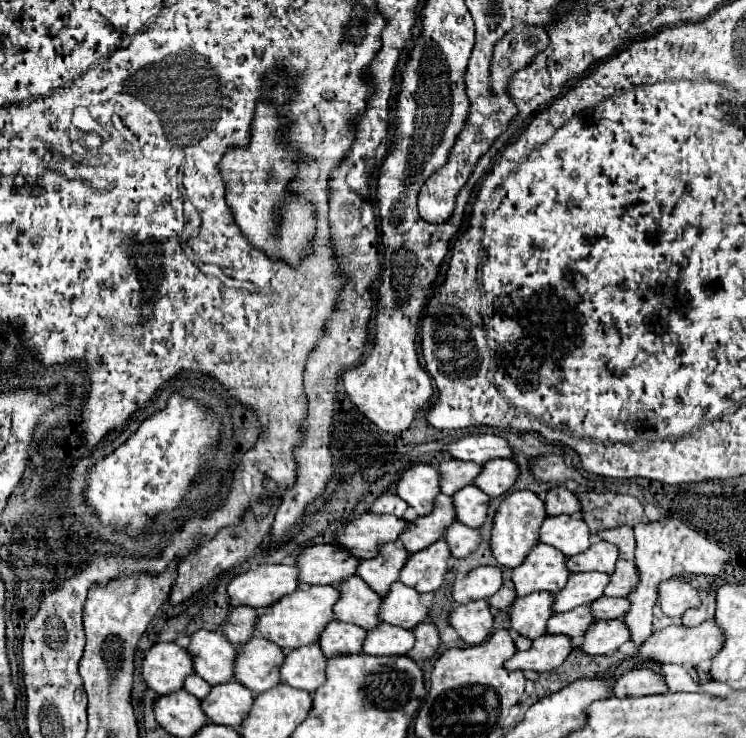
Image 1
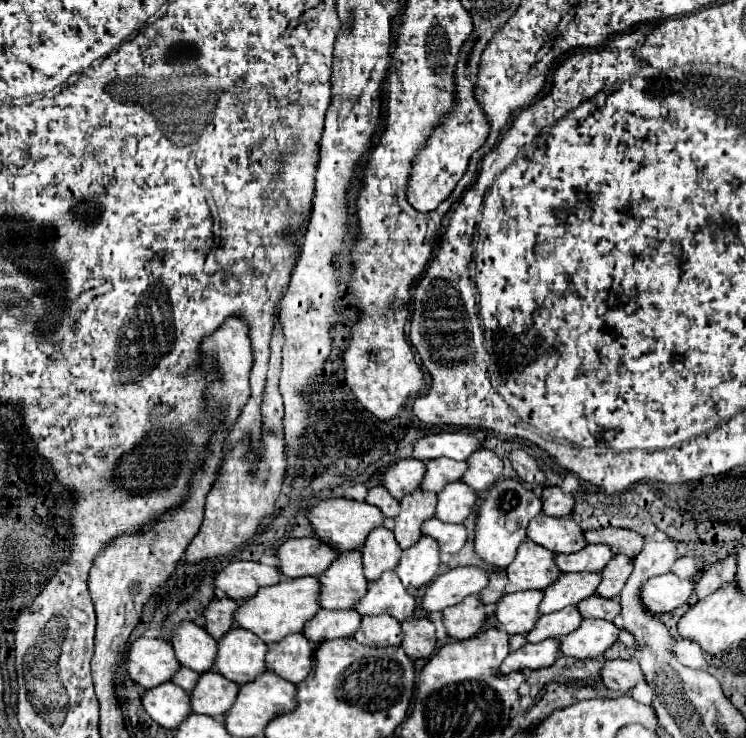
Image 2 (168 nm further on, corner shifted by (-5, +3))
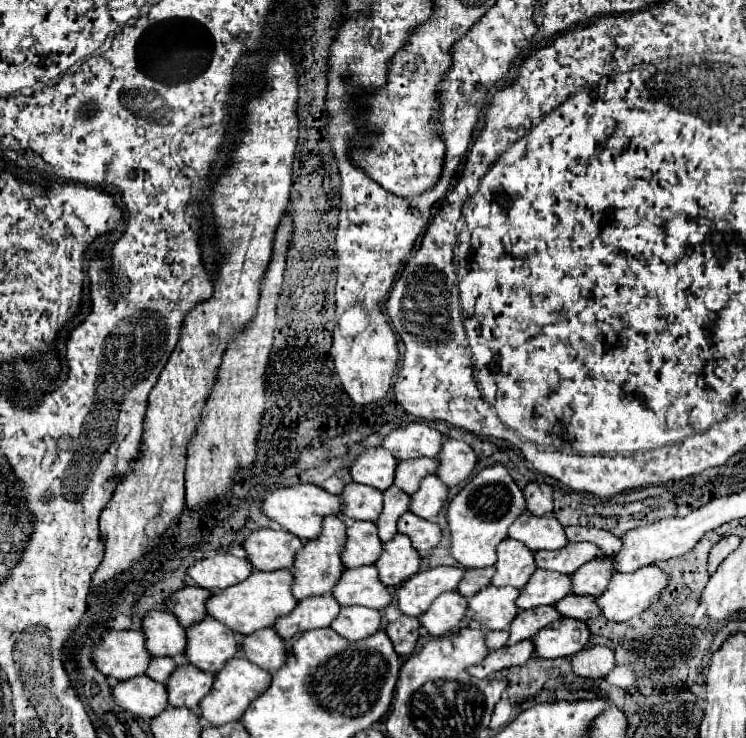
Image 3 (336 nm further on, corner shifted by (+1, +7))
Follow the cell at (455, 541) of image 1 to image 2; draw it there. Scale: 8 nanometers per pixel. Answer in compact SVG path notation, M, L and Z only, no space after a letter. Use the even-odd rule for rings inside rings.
M425 520L421 524L421 532L437 540L441 552L459 552L467 540L467 532L463 524L443 524L441 520Z

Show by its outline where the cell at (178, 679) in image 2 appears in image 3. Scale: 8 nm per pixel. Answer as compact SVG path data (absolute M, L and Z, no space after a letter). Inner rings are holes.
M151 658L151 664L149 664L149 670L147 670L147 676L151 676L153 680L161 682L161 684L167 684L167 678L175 672L177 664L173 662L173 658Z

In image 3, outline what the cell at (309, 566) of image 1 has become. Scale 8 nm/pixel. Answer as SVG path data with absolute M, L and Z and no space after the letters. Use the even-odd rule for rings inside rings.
M257 530L245 538L243 548L257 570L281 570L293 566L293 556L303 548L303 540L285 530Z

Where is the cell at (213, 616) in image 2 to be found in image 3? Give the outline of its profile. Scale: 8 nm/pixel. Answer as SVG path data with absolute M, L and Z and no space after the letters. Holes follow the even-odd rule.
M185 586L181 590L177 590L171 600L171 612L177 616L177 620L189 628L193 624L199 624L201 620L207 618L205 612L205 604L209 602L209 592L205 592L205 588L197 588L197 586Z

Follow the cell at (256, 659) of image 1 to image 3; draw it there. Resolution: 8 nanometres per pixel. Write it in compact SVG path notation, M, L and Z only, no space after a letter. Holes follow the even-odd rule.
M205 618L203 622L189 628L189 646L185 656L199 670L217 676L225 662L239 654L241 642L237 634L231 632L231 628L225 628L225 624Z

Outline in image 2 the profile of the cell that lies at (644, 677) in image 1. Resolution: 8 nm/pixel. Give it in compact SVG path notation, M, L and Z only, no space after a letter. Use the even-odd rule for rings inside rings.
M607 660L603 670L601 670L601 680L609 690L617 690L617 692L627 692L631 688L635 688L643 678L641 674L641 666L637 662L629 662L629 660Z

